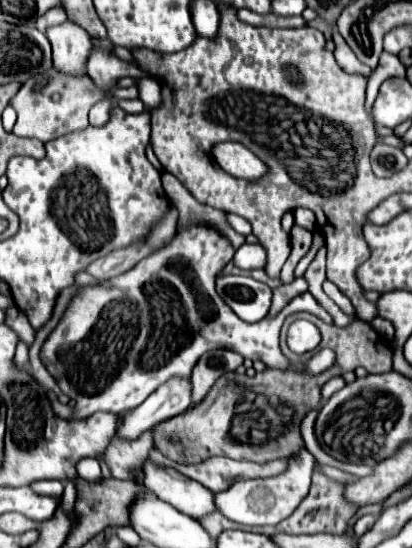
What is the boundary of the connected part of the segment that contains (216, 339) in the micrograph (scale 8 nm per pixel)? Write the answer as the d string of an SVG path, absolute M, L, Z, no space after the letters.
M193 226L177 234L171 244L157 250L149 258L141 260L129 272L111 278L99 286L81 288L81 292L69 304L63 320L51 332L41 350L41 360L57 380L63 394L75 400L71 420L85 420L95 412L111 412L125 414L139 406L149 394L153 394L163 382L171 378L189 378L201 354L217 348L239 352L243 358L261 360L267 368L279 370L295 370L307 376L319 376L335 364L335 354L331 350L319 350L309 362L293 364L289 362L279 348L279 328L283 320L293 312L311 312L327 324L333 324L333 318L327 310L309 294L295 296L277 316L265 316L263 320L249 324L237 318L237 314L227 308L227 304L215 292L215 278L221 268L233 258L235 250L231 244L219 236L215 230L205 226Z

